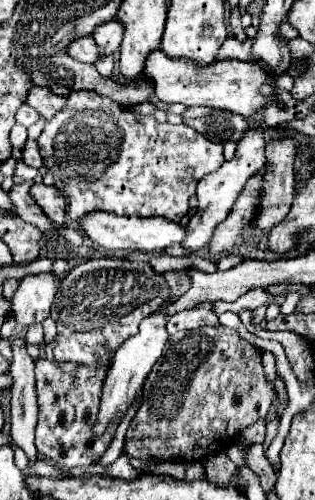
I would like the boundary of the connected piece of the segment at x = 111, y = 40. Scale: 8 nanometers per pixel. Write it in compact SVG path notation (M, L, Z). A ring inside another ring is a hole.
M113 18L111 22L101 24L99 28L95 28L93 38L95 38L95 42L101 48L101 56L115 54L119 50L121 38L123 38L123 22L119 22L119 20Z

